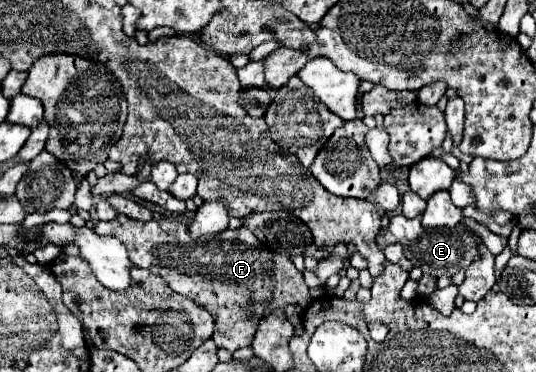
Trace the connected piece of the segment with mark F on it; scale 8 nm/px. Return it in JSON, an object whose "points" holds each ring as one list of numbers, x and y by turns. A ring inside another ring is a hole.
{"points":[[117,215,111,221,97,221,95,233,117,237,127,247,133,265,163,277,175,293,203,305,215,319,213,341,231,353,251,345,259,321,273,309,311,303,309,287,293,261,261,245,245,227,227,229,215,237,191,237,187,223,171,217,145,223]]}

